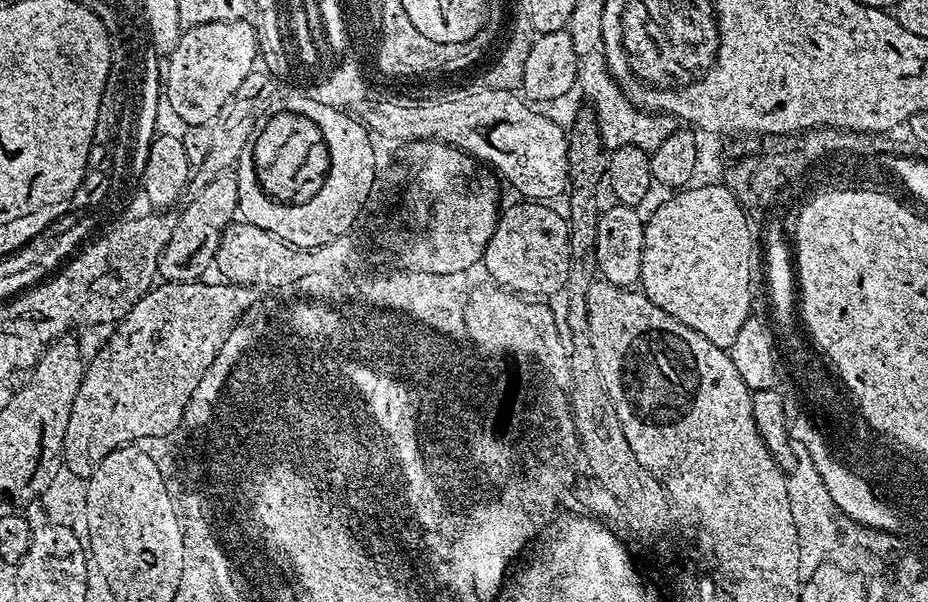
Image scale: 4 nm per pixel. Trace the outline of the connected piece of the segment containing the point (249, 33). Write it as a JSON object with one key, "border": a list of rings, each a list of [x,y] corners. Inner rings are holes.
{"border":[[[247,19],[227,20],[226,22],[210,22],[200,24],[197,28],[188,28],[177,39],[176,49],[166,60],[166,95],[174,108],[174,113],[185,124],[213,123],[228,106],[232,96],[244,84],[249,83],[252,67],[258,64],[258,32],[248,25]]]}

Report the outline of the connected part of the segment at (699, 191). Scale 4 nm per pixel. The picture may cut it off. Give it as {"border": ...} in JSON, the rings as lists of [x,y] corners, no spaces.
{"border":[[[720,182],[698,184],[669,195],[672,197],[658,205],[652,217],[647,217],[639,287],[654,306],[666,310],[666,314],[678,318],[678,322],[690,326],[690,330],[714,342],[714,346],[728,350],[734,338],[738,338],[742,322],[746,322],[753,311],[754,282],[748,271],[750,232],[742,218],[743,208],[731,190]]]}

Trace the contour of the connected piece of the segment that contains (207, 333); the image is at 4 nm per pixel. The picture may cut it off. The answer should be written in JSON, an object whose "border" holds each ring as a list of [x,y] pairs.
{"border":[[[206,280],[199,281],[161,281],[147,291],[145,295],[134,304],[127,316],[121,319],[103,345],[93,353],[89,359],[83,376],[83,382],[78,387],[78,394],[74,398],[74,410],[70,410],[70,422],[66,422],[66,438],[64,439],[64,463],[72,476],[87,478],[92,471],[100,465],[102,458],[109,456],[116,448],[133,445],[135,436],[146,437],[152,433],[168,432],[176,427],[180,418],[184,400],[188,392],[134,392],[136,377],[140,377],[140,362],[146,358],[152,360],[148,376],[160,378],[164,386],[172,382],[174,388],[182,388],[182,380],[192,380],[186,388],[194,388],[200,378],[200,372],[212,360],[216,348],[223,341],[228,340],[237,327],[244,312],[253,311],[259,303],[259,291],[255,288],[242,287],[241,284],[208,284]]]}

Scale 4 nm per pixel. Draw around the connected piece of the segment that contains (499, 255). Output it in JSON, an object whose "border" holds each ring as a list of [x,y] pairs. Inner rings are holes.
{"border":[[[519,202],[513,208],[499,213],[496,229],[484,248],[482,268],[497,280],[501,289],[514,292],[524,298],[548,298],[563,289],[568,268],[568,221],[555,212],[555,207],[544,202]]]}

